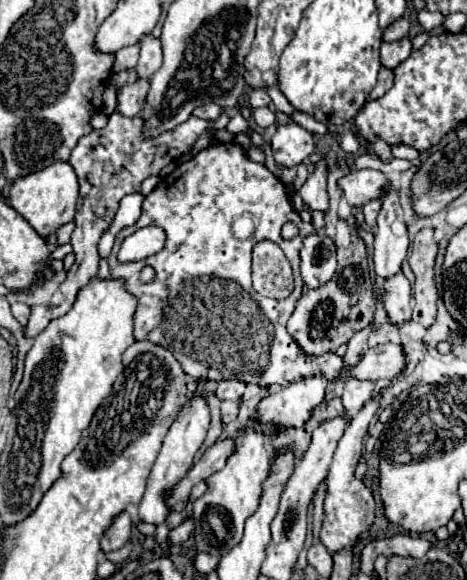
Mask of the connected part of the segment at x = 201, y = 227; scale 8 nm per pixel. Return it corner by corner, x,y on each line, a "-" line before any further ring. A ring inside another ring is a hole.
218,141
218,143
202,149
190,161
180,163
168,177
164,177
158,183
158,187
150,195
144,197
140,219
132,227
124,227
116,235
114,249
108,257
112,277
120,279
124,283
124,289
138,299
136,313
134,313
133,335
135,340
146,340
146,331
160,317
162,303
164,303
160,289
164,287
166,309
162,313
162,321
148,333
148,339
160,347
170,349
172,355
176,357
176,361
186,371
186,375
190,375
192,379
196,379
196,381
232,379
232,381
254,383
260,387
288,385
296,379
316,375
316,373
322,373
328,379
334,379
336,375
342,373
342,367
344,367
342,359
334,353
326,353
320,357
308,357
286,331
286,321
294,313
296,301
298,301
298,297
302,297
302,287
304,287
302,277
300,277
300,245
302,245
304,237
308,237
308,233
314,233
314,231
316,229
312,223
306,223
300,219
298,211
292,205
286,185
274,173
270,173
266,165
252,161
238,143
-
244,211
254,213
260,219
260,223
256,227
254,237
240,241
232,235
230,227
232,227
232,219
242,215
-
286,221
294,221
300,227
300,235
292,241
284,241
280,235
280,229
-
148,225
158,225
166,231
164,249
156,255
150,255
144,261
134,261
134,263
126,263
126,265
118,263
116,255
120,251
122,241
136,229
142,229
-
256,241
276,241
276,245
280,245
280,249
284,249
284,255
288,257
292,271
294,271
294,291
286,299
268,299
268,297
262,297
254,291
250,273
252,273
252,245
-
146,265
156,269
156,279
148,285
140,281
140,271

